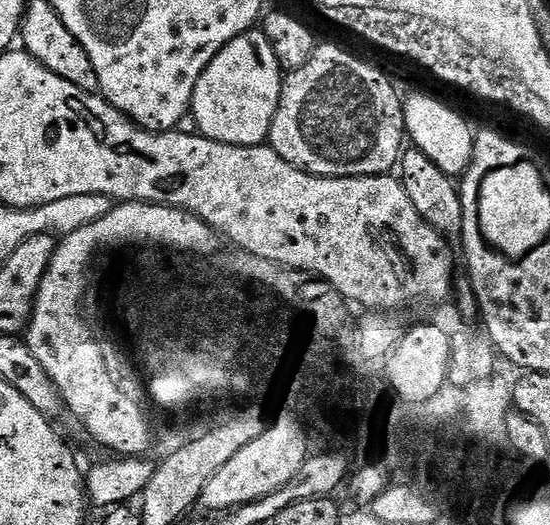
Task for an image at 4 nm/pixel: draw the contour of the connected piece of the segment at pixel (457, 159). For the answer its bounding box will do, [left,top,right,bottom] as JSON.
[403,94,475,176]

